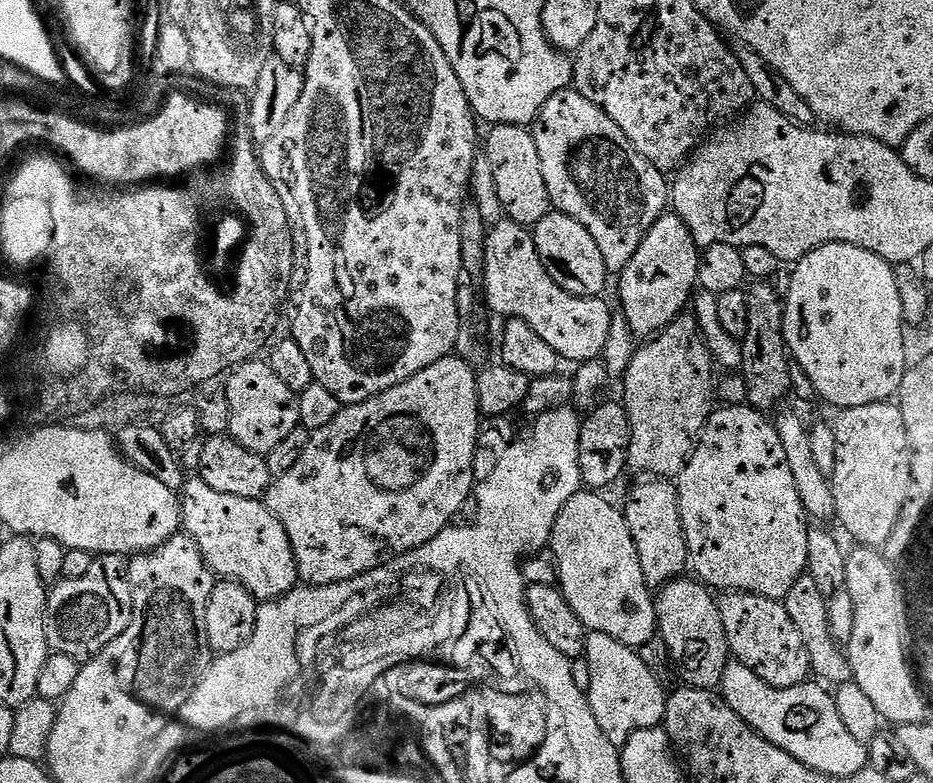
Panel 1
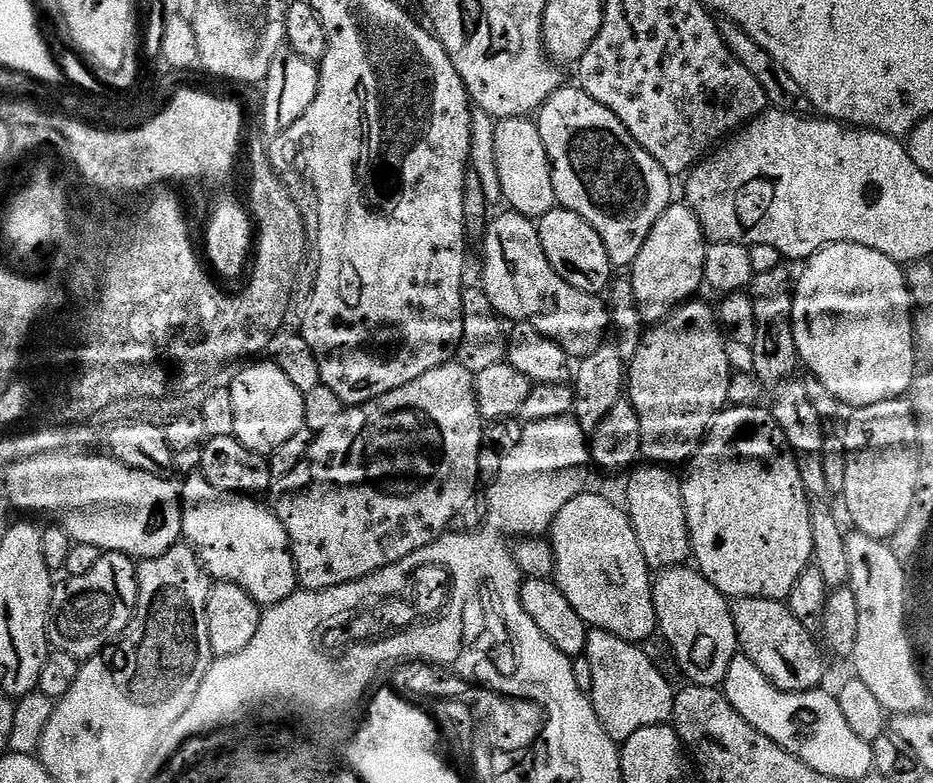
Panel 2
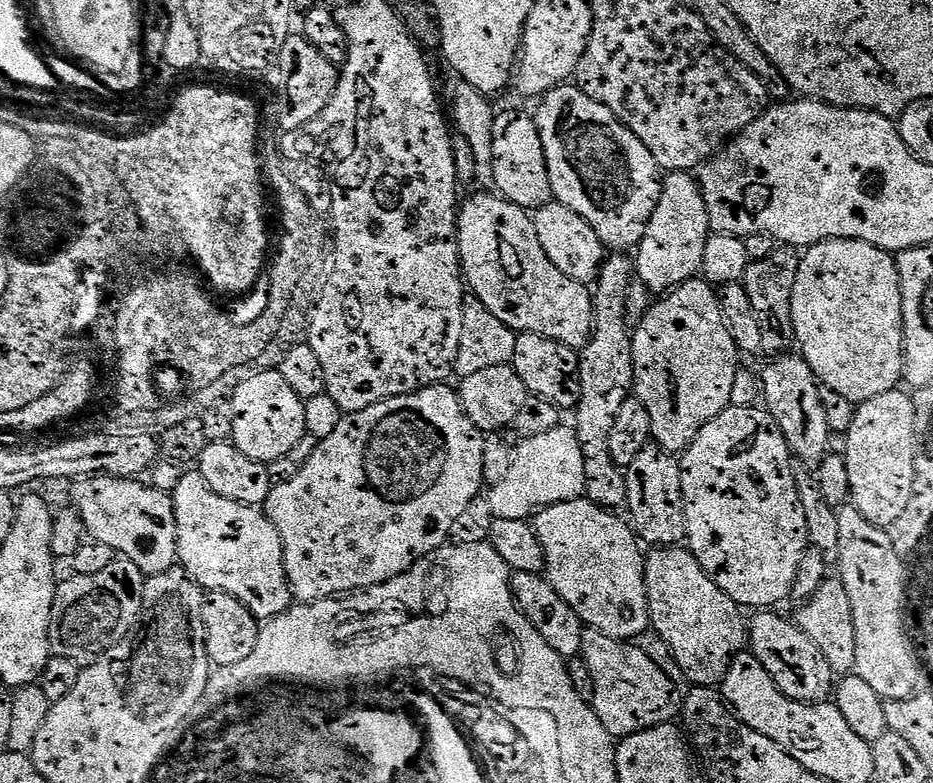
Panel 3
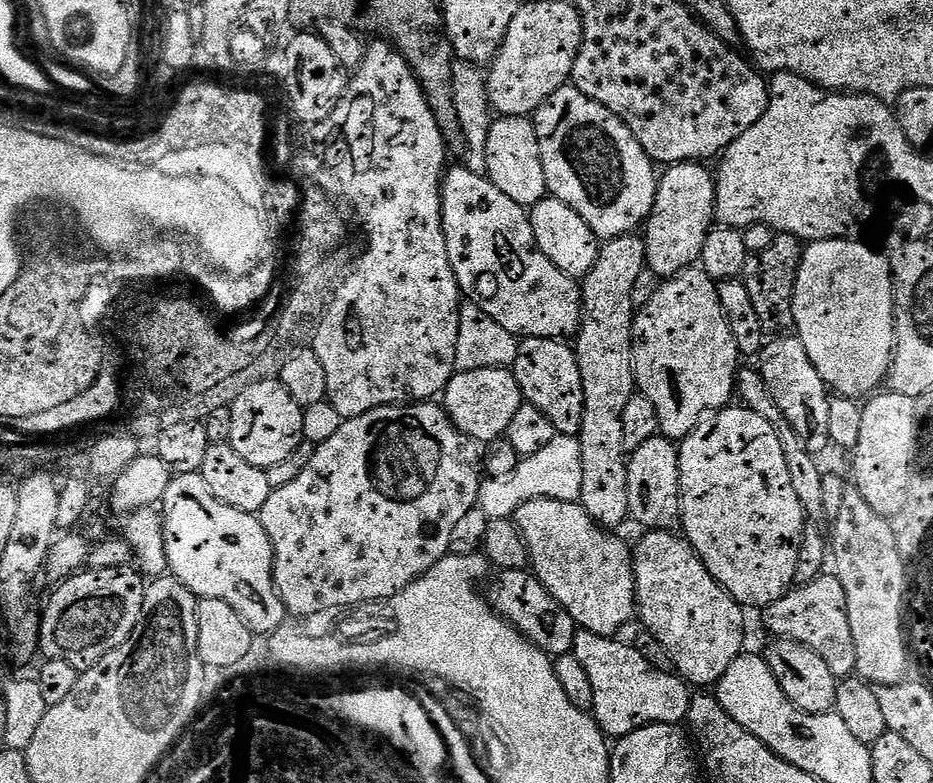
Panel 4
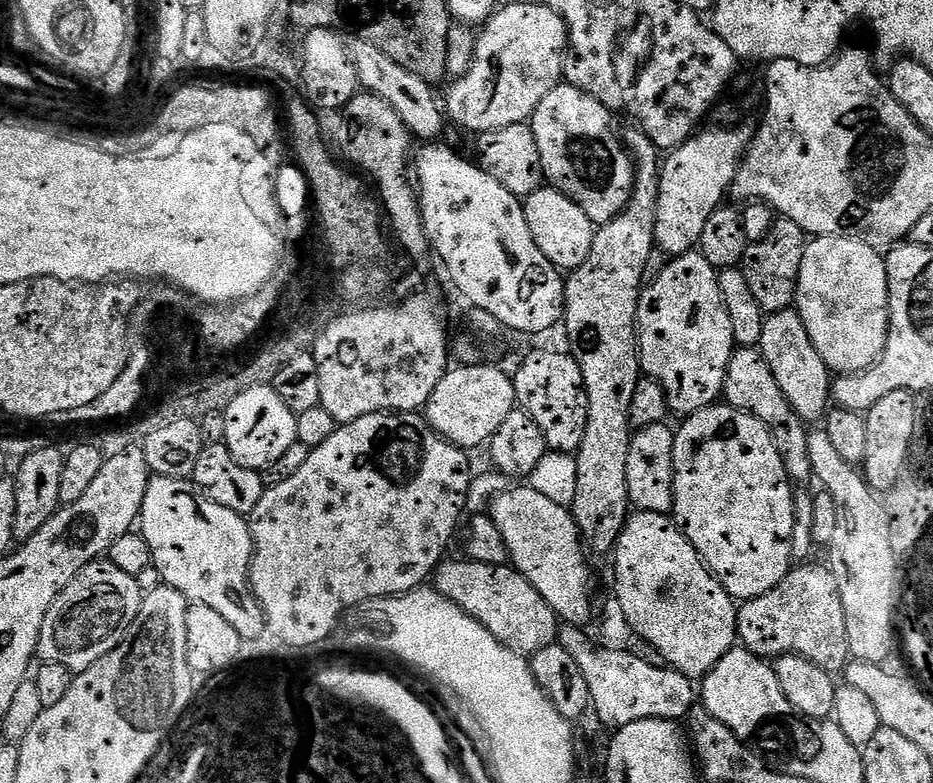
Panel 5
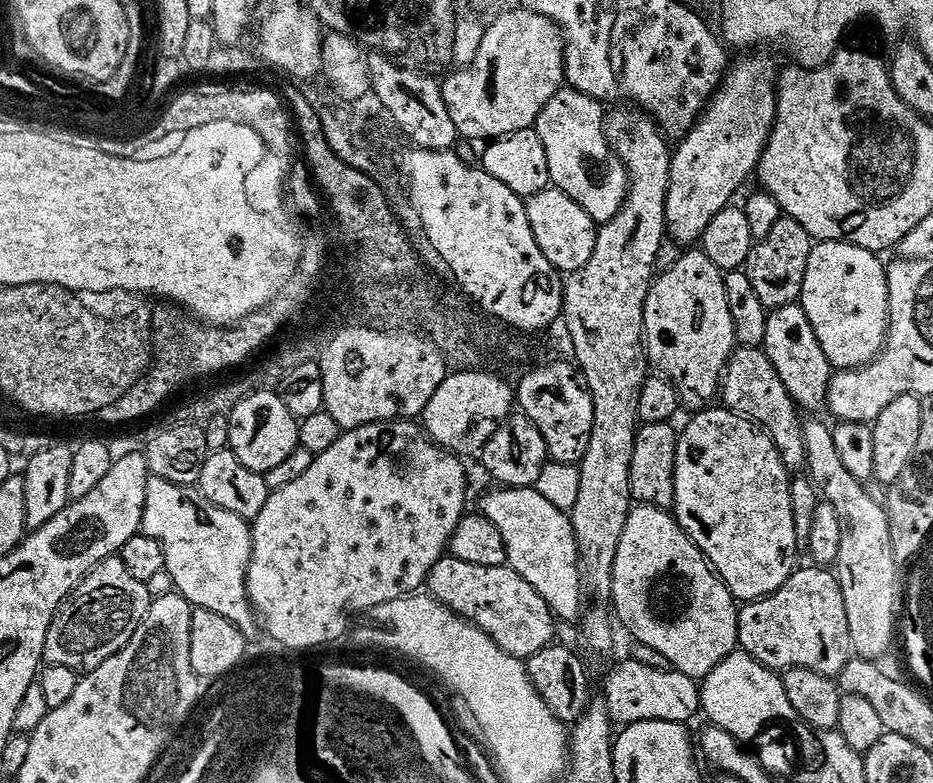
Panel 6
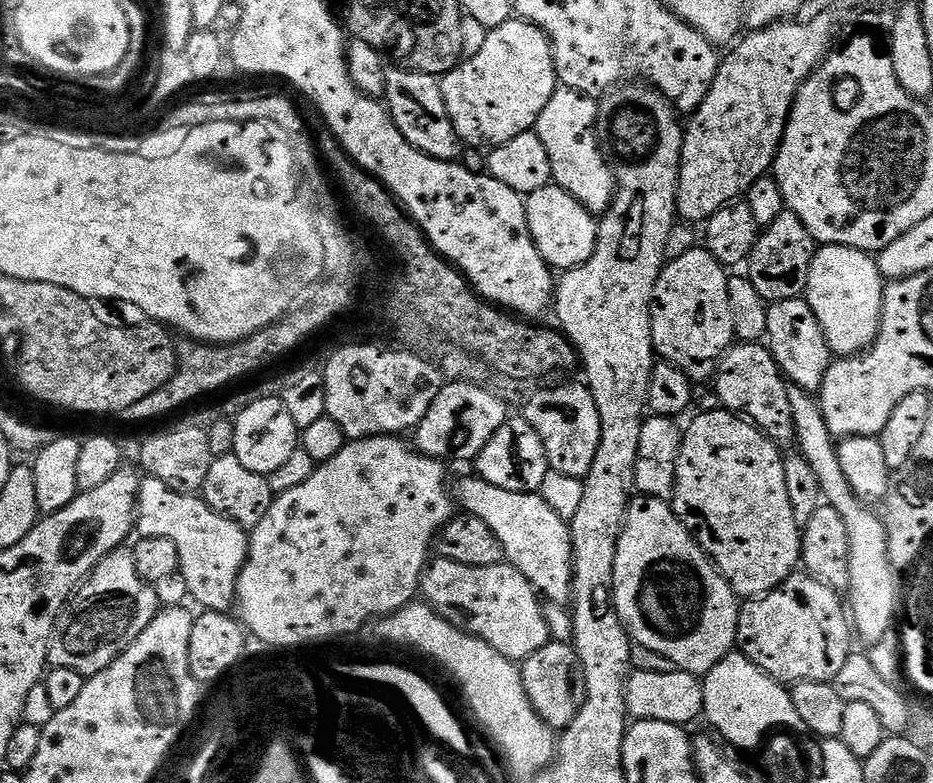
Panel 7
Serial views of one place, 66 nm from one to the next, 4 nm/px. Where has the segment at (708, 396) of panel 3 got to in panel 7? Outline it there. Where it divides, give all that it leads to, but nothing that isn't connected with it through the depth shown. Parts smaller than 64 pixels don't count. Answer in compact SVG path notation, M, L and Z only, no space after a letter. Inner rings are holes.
M703 247L692 248L677 260L669 259L660 269L660 277L652 295L652 343L651 347L661 361L672 364L692 382L713 379L721 356L732 347L736 331L730 314L730 294L725 265L720 264Z

